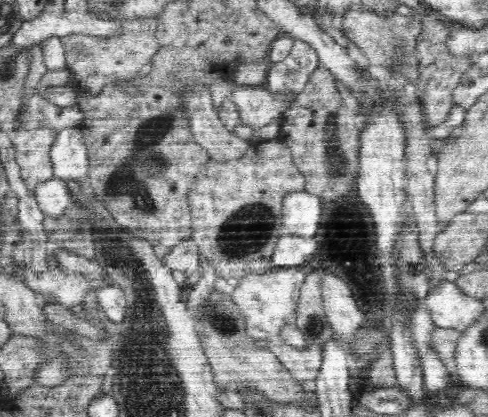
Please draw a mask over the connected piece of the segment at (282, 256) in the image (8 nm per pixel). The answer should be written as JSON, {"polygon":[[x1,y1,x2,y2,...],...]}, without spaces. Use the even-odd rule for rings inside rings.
{"polygon":[[281,235,272,257,273,269,282,267,297,267,299,264,305,264,315,256,318,242,313,238,303,238,299,236]]}

